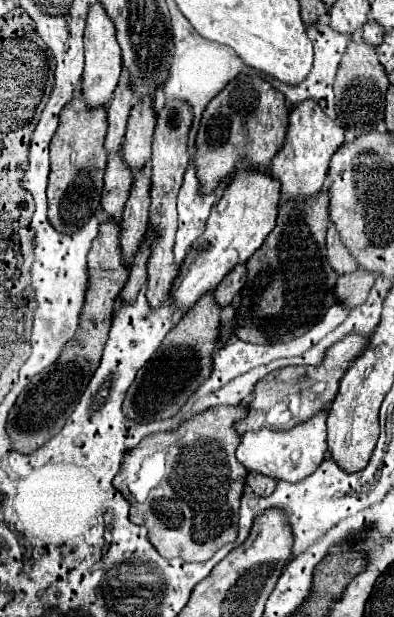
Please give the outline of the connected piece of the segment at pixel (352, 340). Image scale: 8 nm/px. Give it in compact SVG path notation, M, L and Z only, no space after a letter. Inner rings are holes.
M349 334L349 338L341 338L341 342L335 342L325 352L324 360L318 366L287 366L287 368L281 368L277 372L267 374L255 386L255 392L253 392L253 396L249 400L247 416L235 424L237 432L243 434L247 430L275 428L275 424L267 422L267 412L271 410L271 406L277 406L277 404L285 404L287 410L295 412L297 416L293 416L293 420L301 418L299 410L307 410L307 420L309 420L313 414L317 414L317 410L327 408L337 396L339 380L349 370L349 366L355 362L355 358L359 358L363 354L363 350L367 348L367 342L369 342L369 338L357 338L357 334Z

